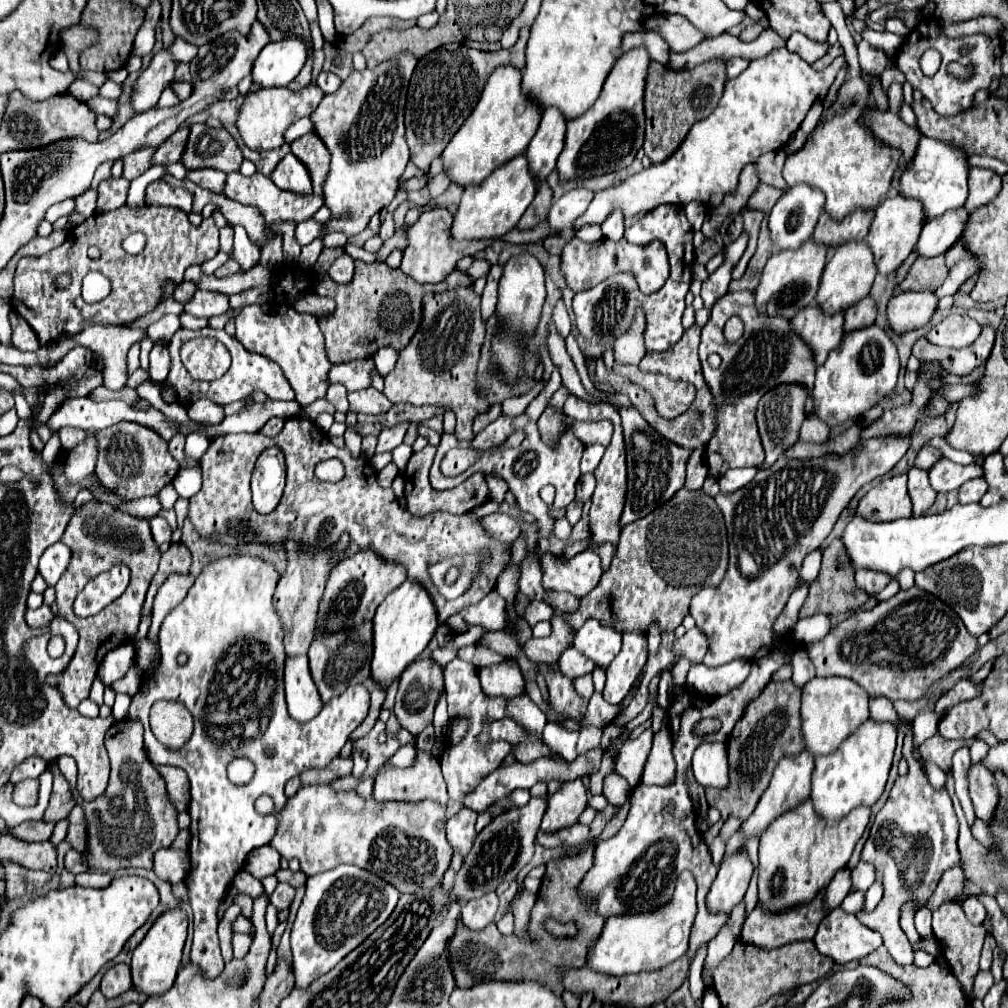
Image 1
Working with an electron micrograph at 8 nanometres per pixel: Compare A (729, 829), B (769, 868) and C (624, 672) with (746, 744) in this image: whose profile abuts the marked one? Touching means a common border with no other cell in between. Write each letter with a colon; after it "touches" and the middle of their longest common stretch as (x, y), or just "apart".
A: touches (734, 817)
B: apart
C: apart

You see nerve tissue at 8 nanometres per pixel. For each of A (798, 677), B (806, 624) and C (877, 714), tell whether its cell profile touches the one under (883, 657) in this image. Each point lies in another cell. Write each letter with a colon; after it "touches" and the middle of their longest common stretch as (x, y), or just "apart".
A: touches (810, 660)
B: touches (819, 639)
C: touches (884, 697)

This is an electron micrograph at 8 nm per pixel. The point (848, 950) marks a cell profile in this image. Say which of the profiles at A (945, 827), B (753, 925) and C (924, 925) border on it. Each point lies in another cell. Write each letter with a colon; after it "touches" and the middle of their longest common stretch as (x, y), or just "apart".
A: touches (869, 928)
B: touches (818, 926)
C: apart

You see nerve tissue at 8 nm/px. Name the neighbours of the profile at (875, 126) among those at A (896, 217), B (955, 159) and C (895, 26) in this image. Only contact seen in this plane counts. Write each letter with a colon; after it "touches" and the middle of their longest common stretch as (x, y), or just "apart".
A: apart
B: touches (915, 149)
C: apart

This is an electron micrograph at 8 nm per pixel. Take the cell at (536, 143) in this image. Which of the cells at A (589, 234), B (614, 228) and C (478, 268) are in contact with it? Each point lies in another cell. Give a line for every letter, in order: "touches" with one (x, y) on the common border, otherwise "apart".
A: apart
B: apart
C: apart

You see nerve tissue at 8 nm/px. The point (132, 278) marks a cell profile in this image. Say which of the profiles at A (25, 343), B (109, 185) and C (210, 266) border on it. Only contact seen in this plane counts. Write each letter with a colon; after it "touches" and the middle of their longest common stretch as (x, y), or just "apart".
A: touches (30, 327)
B: touches (111, 210)
C: touches (209, 259)

